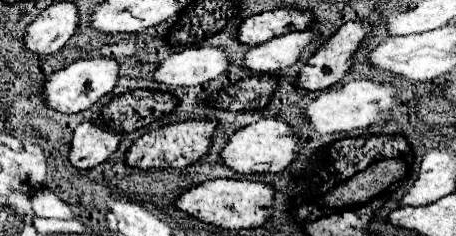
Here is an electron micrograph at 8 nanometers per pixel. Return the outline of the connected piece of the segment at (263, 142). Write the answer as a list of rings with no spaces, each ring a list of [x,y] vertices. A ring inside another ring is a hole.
[[[261,119],[233,133],[229,143],[221,151],[221,159],[237,173],[279,173],[287,169],[301,151],[301,137],[291,123],[279,119]]]

